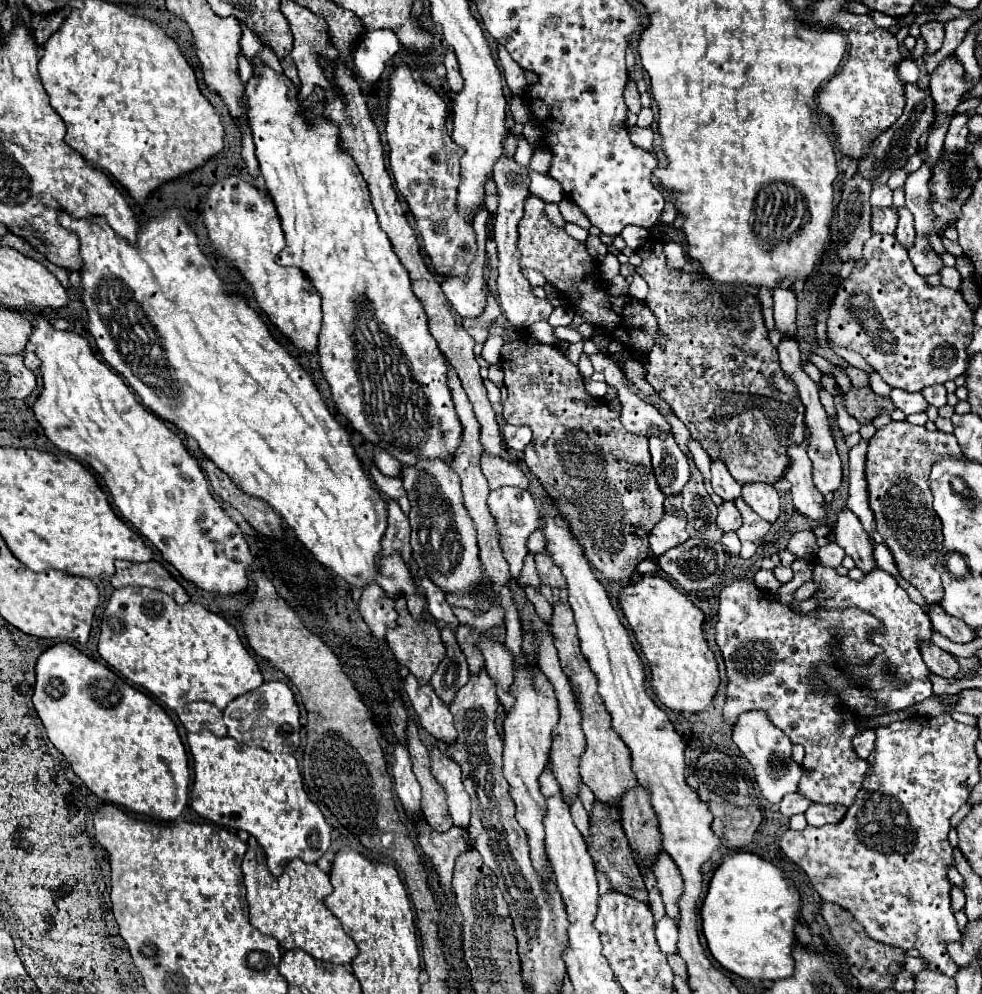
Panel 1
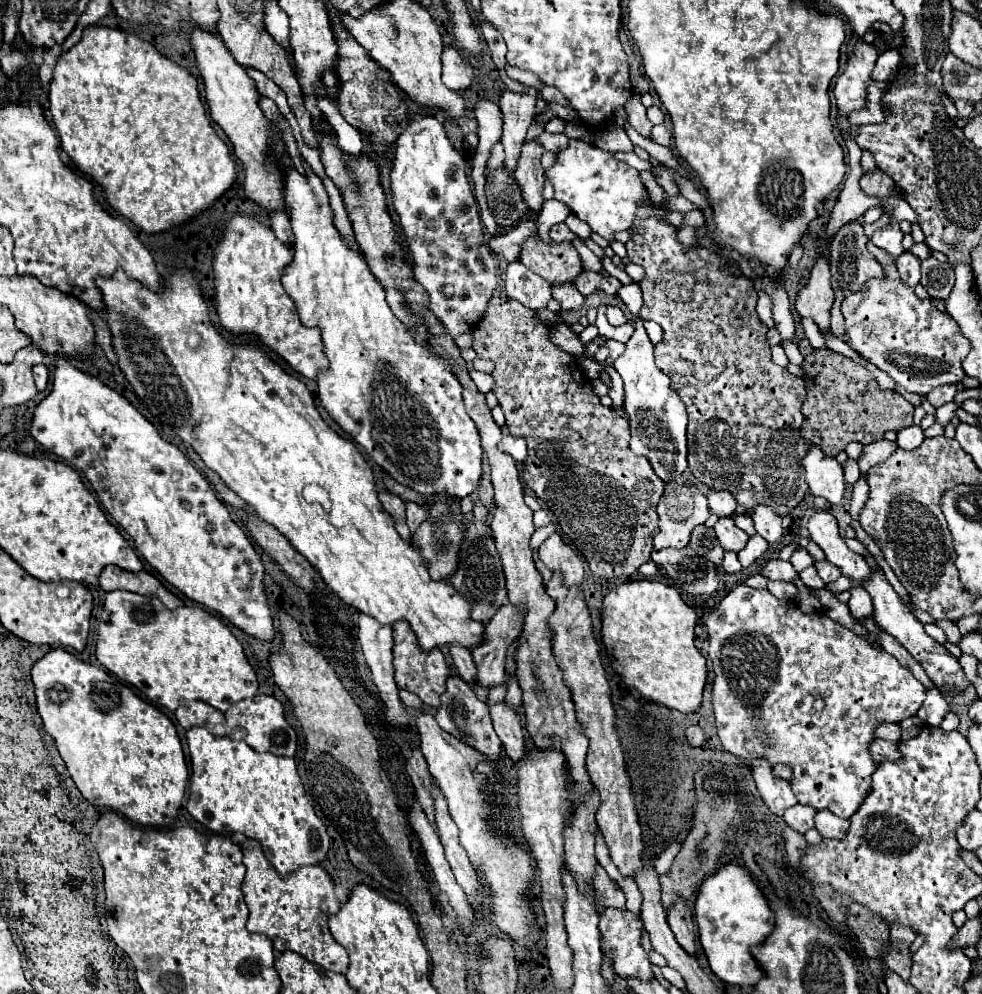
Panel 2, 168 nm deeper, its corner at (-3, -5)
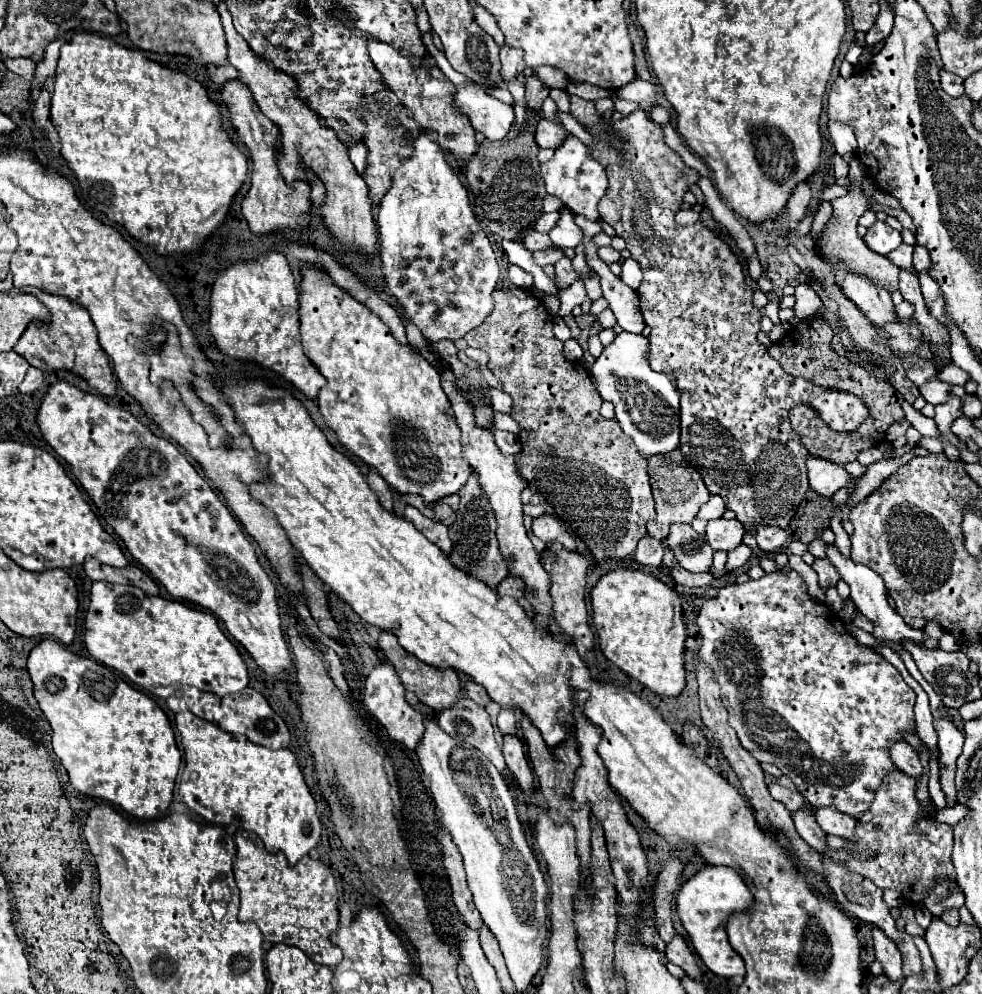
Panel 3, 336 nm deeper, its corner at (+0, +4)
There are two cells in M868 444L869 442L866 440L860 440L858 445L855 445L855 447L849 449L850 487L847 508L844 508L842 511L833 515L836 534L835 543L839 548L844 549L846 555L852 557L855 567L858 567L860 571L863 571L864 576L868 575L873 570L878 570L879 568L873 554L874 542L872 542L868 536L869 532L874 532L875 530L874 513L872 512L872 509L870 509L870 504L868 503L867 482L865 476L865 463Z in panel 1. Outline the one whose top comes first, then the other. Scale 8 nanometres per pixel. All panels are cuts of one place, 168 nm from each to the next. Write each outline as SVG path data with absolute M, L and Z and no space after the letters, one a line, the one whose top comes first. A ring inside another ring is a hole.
M860 440L858 445L852 447L849 453L849 496L847 500L847 509L850 509L852 513L860 519L862 527L865 531L874 532L875 522L874 513L870 509L868 503L867 482L865 476L865 463L867 445L869 442L866 440Z
M844 508L833 515L835 522L836 544L852 557L855 567L864 572L864 576L879 566L873 554L873 544L862 522L850 509Z

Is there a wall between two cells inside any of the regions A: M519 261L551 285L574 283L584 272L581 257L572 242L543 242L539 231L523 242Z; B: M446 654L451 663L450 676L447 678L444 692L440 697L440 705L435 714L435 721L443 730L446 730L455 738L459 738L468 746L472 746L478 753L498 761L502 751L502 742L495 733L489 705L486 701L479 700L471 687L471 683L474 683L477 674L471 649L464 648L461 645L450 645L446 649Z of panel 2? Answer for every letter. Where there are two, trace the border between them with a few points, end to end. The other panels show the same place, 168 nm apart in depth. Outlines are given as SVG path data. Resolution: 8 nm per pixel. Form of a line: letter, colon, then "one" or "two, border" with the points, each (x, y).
A: one
B: two, border (451, 664), (459, 674), (470, 685)

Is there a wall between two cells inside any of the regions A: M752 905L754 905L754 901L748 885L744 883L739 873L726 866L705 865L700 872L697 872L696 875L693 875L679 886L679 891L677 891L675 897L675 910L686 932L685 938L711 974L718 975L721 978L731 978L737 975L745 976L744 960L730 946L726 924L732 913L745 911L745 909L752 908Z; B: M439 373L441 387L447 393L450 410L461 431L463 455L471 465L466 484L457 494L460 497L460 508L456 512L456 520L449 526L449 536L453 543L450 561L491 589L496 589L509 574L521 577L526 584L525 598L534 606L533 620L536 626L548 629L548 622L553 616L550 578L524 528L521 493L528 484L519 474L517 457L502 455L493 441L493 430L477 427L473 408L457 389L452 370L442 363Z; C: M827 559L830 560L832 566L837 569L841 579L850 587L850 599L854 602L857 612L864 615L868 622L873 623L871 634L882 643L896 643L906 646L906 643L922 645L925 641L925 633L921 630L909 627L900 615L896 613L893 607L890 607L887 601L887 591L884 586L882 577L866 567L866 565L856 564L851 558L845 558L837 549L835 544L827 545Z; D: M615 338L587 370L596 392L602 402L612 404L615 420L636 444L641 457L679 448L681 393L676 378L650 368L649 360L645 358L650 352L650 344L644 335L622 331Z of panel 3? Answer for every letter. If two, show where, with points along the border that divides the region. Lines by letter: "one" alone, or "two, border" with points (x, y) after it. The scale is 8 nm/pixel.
A: one
B: two, border (471, 468), (478, 477), (479, 486), (495, 515), (498, 548), (509, 573)
C: one
D: one

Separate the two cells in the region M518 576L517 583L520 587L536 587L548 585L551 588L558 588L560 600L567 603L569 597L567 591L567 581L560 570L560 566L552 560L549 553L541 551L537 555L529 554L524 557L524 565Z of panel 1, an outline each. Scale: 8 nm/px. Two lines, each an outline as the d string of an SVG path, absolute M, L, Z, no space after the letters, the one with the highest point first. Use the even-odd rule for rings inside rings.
M541 551L535 556L535 563L542 585L558 588L560 591L560 600L567 603L569 597L567 581L565 581L565 576L563 575L562 570L560 570L560 566L556 565L556 562L552 560L552 557L549 556L549 553L546 551Z
M528 553L528 555L524 557L523 569L520 571L521 573L516 581L520 587L530 586L535 588L536 586L542 585L535 558L536 556L531 553Z

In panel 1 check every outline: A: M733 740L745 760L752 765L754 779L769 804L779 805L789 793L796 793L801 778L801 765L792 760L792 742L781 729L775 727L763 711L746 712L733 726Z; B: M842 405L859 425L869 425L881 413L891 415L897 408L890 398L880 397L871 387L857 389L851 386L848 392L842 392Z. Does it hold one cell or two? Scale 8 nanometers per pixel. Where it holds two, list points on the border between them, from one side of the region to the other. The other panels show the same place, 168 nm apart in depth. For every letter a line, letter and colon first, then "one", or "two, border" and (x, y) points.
A: one
B: one

